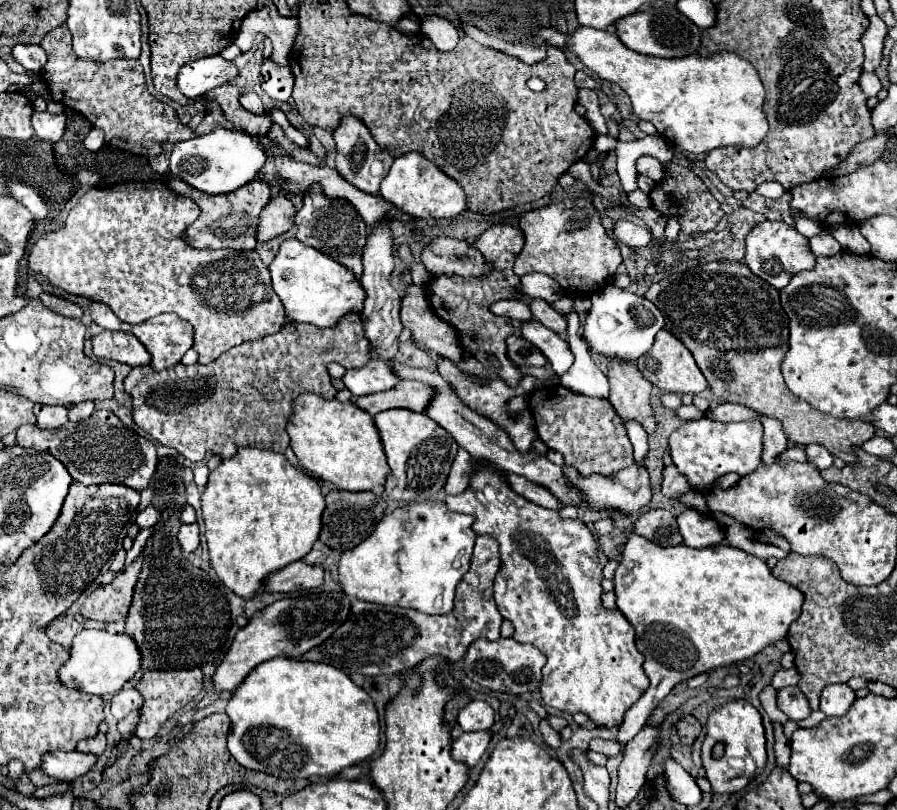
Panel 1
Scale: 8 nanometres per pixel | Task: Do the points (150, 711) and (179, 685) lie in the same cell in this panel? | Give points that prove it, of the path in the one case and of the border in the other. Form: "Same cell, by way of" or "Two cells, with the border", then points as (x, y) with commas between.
Same cell, by way of (163, 700)

